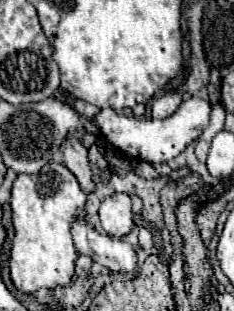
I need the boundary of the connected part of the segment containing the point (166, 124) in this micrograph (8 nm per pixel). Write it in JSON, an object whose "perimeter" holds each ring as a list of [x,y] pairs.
{"perimeter":[[[190,97],[188,101],[182,101],[182,105],[172,113],[170,117],[158,121],[158,119],[138,119],[138,117],[126,117],[118,115],[112,109],[100,109],[92,121],[98,127],[98,131],[104,135],[108,143],[112,143],[122,153],[148,161],[148,163],[168,163],[176,155],[184,151],[186,145],[190,145],[208,125],[210,119],[210,103],[202,101],[198,97]]]}

